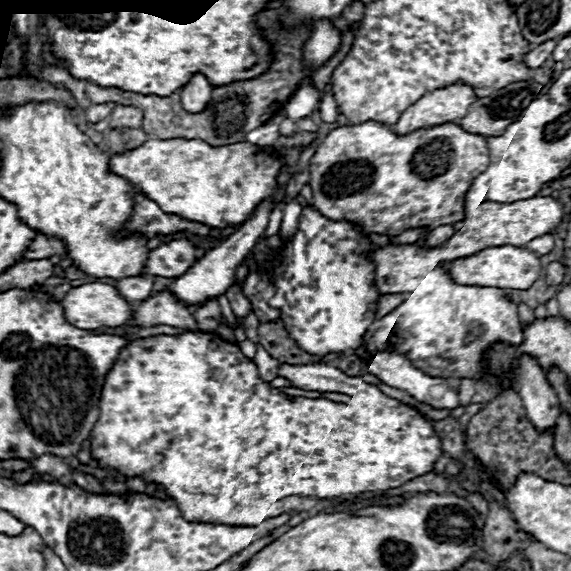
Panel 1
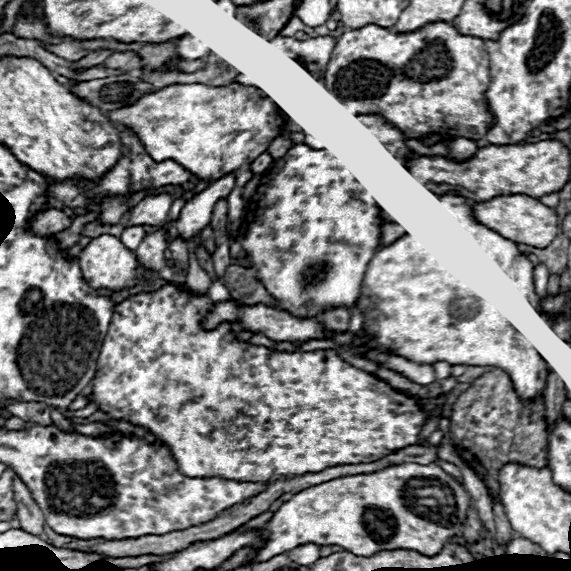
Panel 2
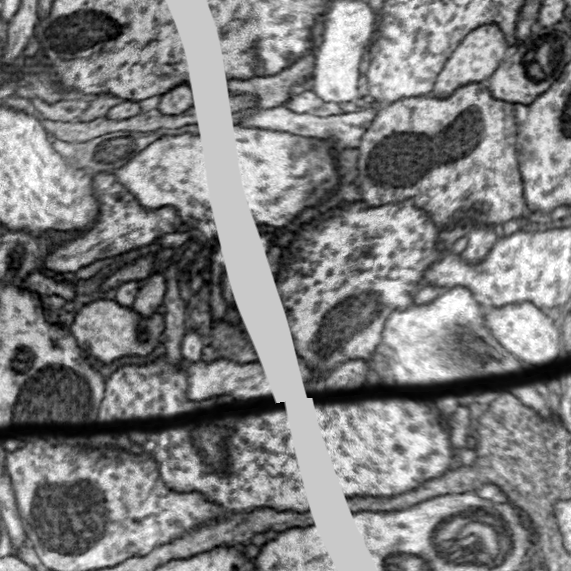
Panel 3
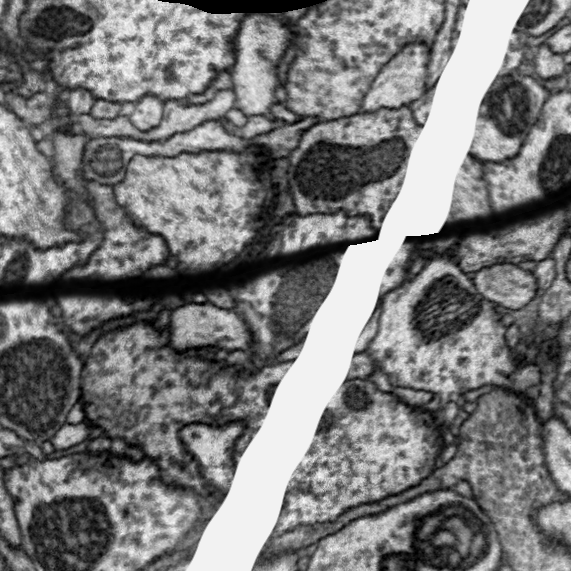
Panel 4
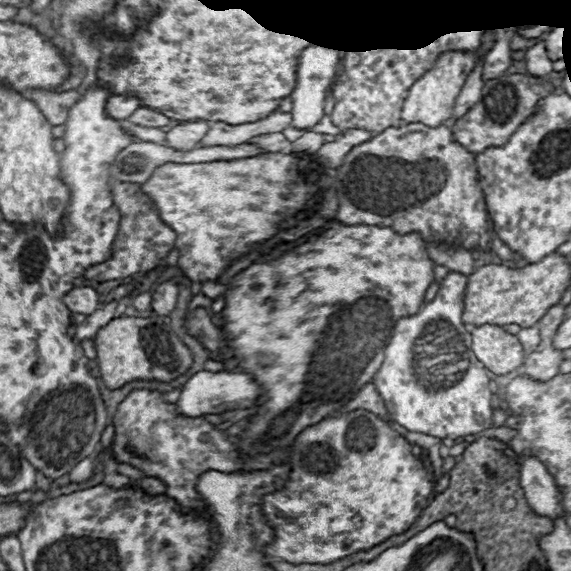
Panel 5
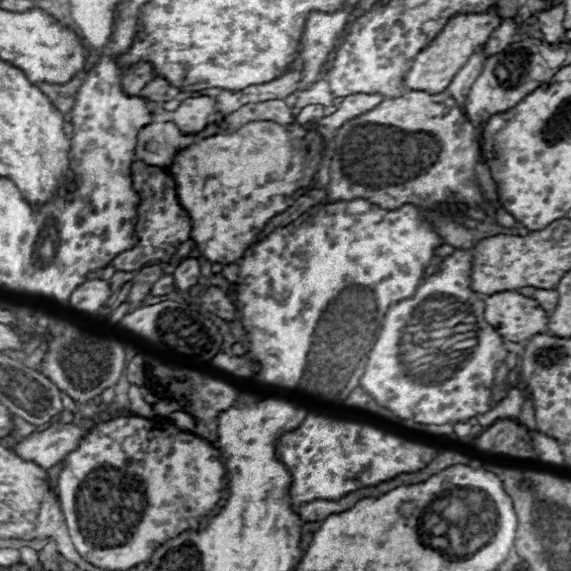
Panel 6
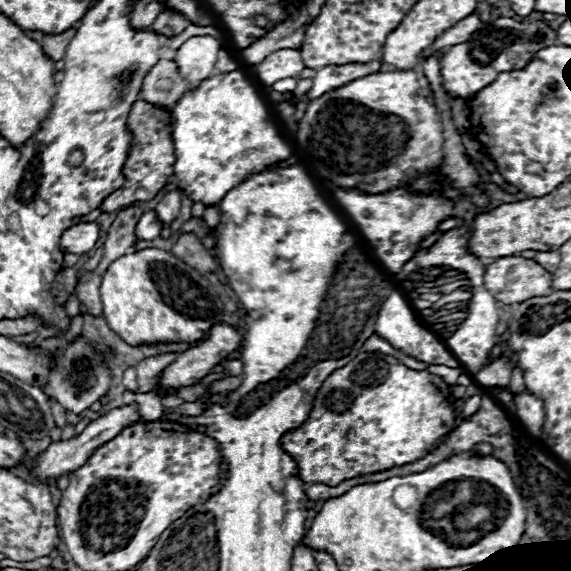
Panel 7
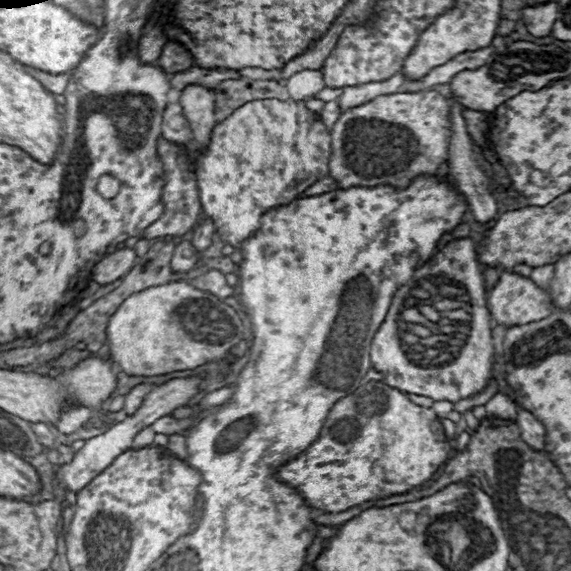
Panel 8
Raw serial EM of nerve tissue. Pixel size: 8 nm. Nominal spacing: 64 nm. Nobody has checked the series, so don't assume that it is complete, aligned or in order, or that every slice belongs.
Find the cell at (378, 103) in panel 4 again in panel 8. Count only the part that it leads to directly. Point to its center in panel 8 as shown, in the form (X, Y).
(470, 27)

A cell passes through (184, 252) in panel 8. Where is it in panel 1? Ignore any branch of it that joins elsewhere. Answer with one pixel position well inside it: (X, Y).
(135, 289)

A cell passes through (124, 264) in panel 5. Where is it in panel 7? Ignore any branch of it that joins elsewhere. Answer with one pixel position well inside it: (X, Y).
(149, 164)

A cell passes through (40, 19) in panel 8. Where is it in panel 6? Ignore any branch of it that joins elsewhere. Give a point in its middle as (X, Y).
(45, 52)

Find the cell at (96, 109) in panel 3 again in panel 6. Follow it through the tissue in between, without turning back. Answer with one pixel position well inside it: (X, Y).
(135, 79)

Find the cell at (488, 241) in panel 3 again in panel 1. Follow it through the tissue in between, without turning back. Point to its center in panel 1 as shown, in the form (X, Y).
(437, 236)

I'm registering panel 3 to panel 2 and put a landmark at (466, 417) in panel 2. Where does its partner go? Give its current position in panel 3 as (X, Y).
(495, 445)

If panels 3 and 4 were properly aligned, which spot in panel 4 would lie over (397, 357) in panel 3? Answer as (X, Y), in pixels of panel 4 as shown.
(395, 337)

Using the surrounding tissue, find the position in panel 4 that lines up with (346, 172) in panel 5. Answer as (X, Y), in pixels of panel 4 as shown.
(302, 158)

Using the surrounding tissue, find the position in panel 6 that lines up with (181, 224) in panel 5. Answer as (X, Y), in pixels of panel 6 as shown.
(196, 209)

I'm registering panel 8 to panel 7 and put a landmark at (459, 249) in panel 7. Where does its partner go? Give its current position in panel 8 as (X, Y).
(463, 257)

